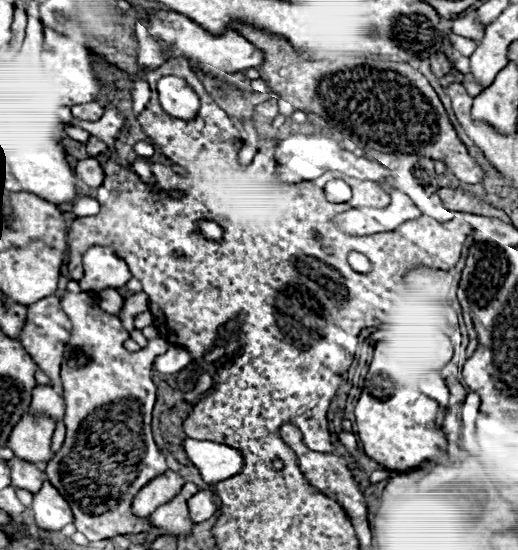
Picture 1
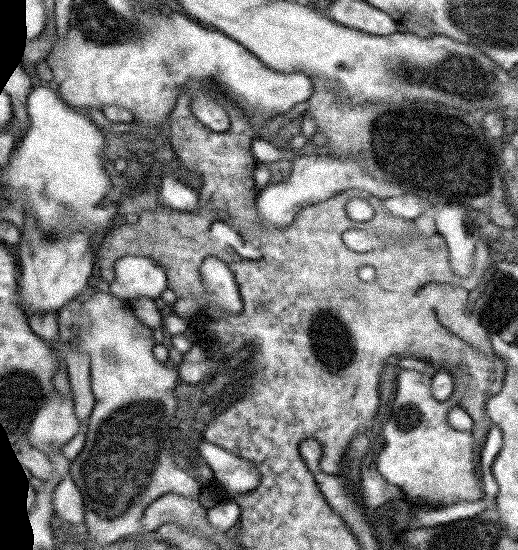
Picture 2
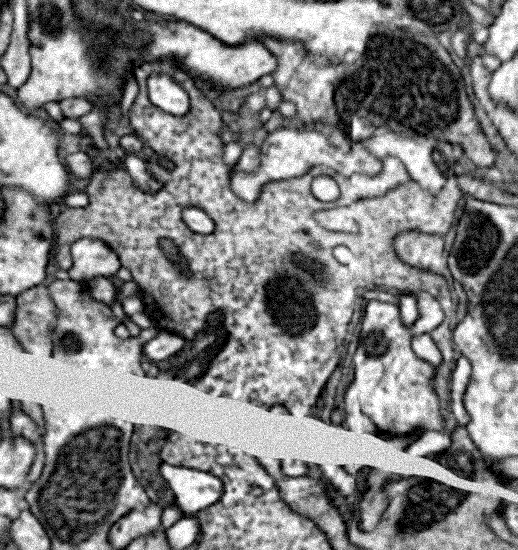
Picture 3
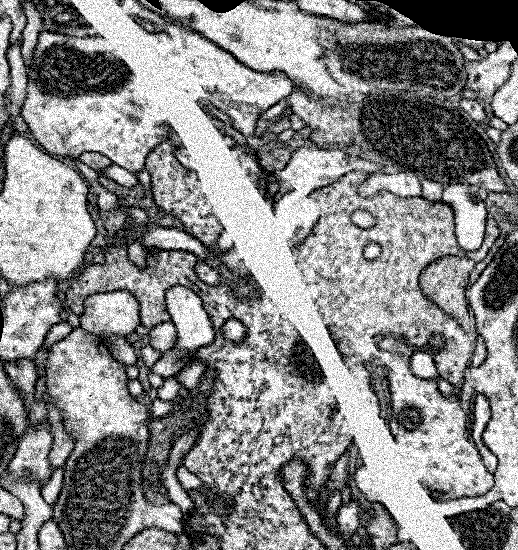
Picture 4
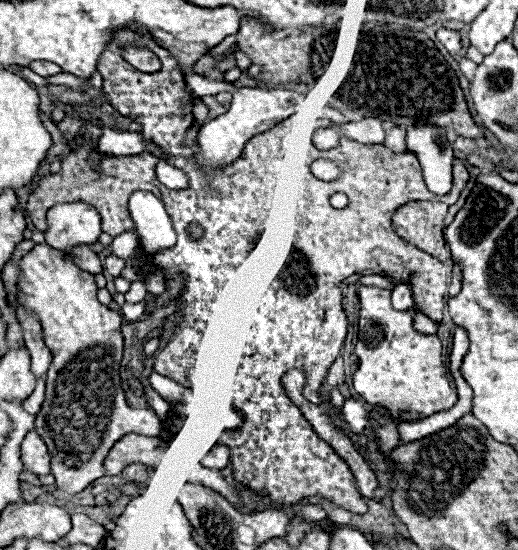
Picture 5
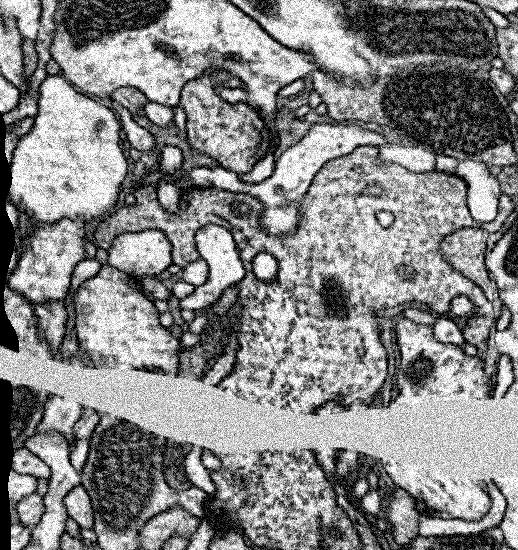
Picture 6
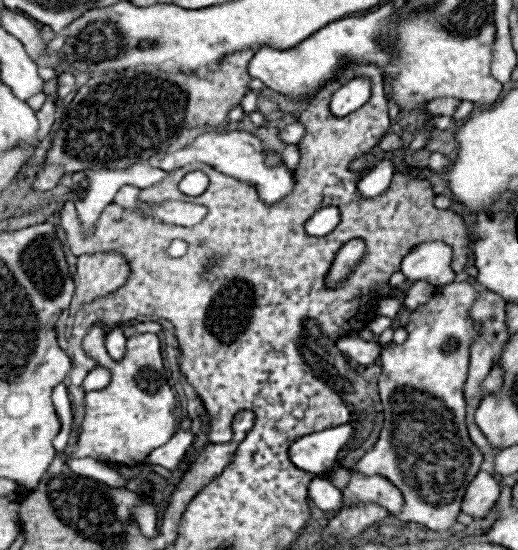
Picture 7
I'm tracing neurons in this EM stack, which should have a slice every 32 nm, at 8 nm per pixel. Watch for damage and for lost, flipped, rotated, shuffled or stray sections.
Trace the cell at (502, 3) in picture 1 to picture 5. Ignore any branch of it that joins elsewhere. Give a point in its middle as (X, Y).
(470, 2)

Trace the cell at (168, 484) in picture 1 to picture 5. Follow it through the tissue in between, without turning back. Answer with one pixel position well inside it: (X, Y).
(133, 448)

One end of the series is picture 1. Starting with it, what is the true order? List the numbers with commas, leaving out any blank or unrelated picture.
1, 3, 7, 2, 5, 4, 6

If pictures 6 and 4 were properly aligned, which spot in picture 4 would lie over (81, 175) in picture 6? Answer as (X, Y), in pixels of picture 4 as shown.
(51, 239)

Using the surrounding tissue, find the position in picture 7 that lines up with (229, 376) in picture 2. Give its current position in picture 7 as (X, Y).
(330, 354)

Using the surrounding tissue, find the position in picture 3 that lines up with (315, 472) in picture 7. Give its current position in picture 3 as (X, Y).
(194, 509)

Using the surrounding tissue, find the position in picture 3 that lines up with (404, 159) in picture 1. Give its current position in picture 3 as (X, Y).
(422, 139)

